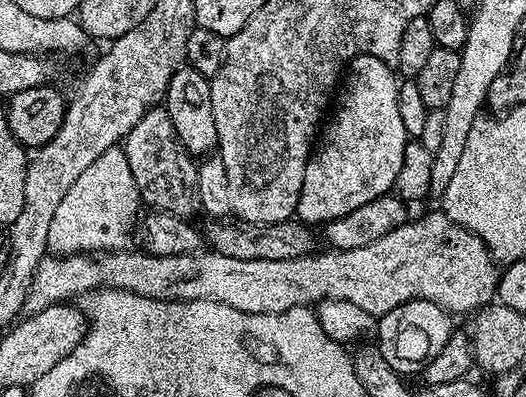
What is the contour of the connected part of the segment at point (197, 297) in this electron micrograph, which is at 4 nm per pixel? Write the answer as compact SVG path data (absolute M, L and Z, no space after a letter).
M442 211L427 213L424 217L417 218L416 221L415 218L408 219L401 227L397 227L397 231L389 231L389 235L381 235L381 239L373 239L373 243L365 243L365 247L336 249L334 251L326 251L327 253L316 251L307 253L304 257L298 257L297 259L233 259L229 255L221 255L214 251L200 251L190 253L189 255L173 255L172 257L154 257L152 253L146 251L140 251L140 253L131 252L104 251L94 255L89 253L73 253L70 255L48 255L44 257L43 262L40 263L37 271L33 275L33 283L29 287L29 295L23 304L24 310L28 314L40 313L41 311L45 311L45 307L49 307L50 305L68 302L70 299L78 298L82 294L102 290L104 287L114 287L123 290L125 293L135 293L139 297L148 297L154 301L220 301L229 307L237 307L237 311L245 311L246 313L280 313L281 311L289 311L298 305L315 307L322 301L333 299L348 300L349 303L361 307L362 310L369 312L375 318L383 317L389 311L393 311L393 307L401 307L410 301L437 303L437 307L446 309L448 314L451 315L456 315L455 313L468 313L468 315L471 315L482 309L483 306L490 305L496 300L497 290L499 288L499 274L501 272L500 266L497 264L495 258L487 250L487 244L473 231L461 227L456 221L451 221L449 215Z

